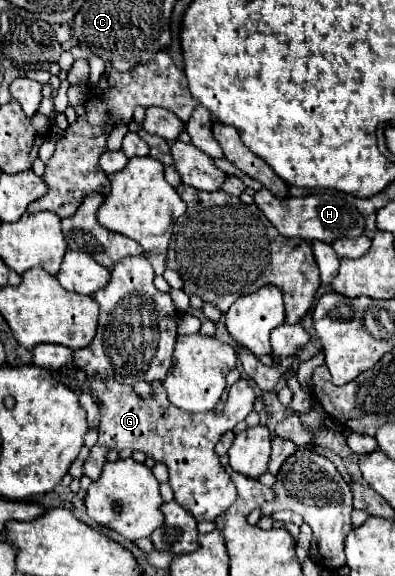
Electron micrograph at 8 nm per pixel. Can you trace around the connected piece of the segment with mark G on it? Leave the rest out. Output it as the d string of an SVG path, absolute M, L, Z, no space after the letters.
M88 378L88 384L90 394L100 402L100 428L98 428L100 436L84 464L84 476L96 480L102 472L102 466L106 464L106 454L110 450L122 448L140 450L146 456L154 458L156 462L166 464L174 500L180 506L184 506L196 518L196 522L202 520L214 522L214 518L220 516L224 508L230 508L230 504L236 500L238 494L230 476L224 472L214 452L214 446L228 430L232 430L238 422L242 422L252 410L256 392L246 378L240 378L230 388L222 414L180 412L180 408L172 408L172 404L168 404L162 384L152 384L154 396L150 400L142 400L140 396L134 394L132 388L122 386L116 380Z

